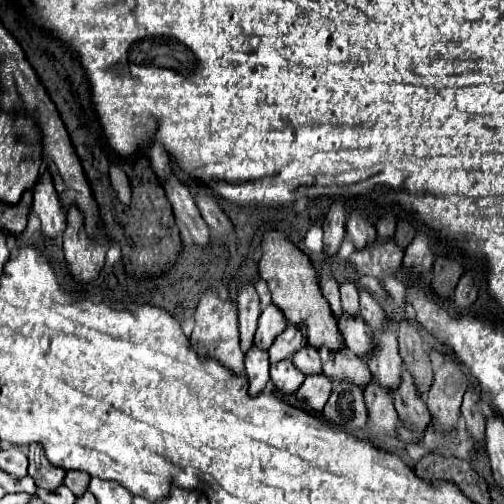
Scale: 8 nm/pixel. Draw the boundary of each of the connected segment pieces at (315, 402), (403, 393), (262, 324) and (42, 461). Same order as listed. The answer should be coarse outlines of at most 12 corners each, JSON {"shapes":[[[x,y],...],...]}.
{"shapes":[[[311,374],[297,390],[297,400],[323,410],[331,394],[331,378]],[[405,368],[393,392],[399,418],[421,438],[431,416]],[[269,304],[259,316],[257,346],[267,350],[285,330],[283,312]],[[41,444],[29,446],[29,476],[39,488],[57,490],[65,470],[45,458]]]}

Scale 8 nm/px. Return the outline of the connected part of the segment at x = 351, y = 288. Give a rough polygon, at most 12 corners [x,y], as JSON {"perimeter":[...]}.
{"perimeter":[[355,280],[341,282],[345,314],[355,316],[359,306]]}

